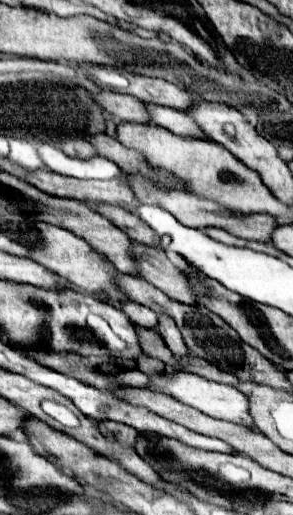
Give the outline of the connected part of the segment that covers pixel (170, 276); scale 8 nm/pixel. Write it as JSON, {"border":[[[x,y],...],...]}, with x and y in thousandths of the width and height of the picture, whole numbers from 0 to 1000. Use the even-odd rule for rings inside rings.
{"border":[[[454,472],[454,495],[468,499],[481,538],[549,561],[570,577],[631,588],[631,592],[672,592],[672,573],[645,557],[638,534],[604,522],[563,495],[556,476],[543,480],[495,480],[481,472]]]}

